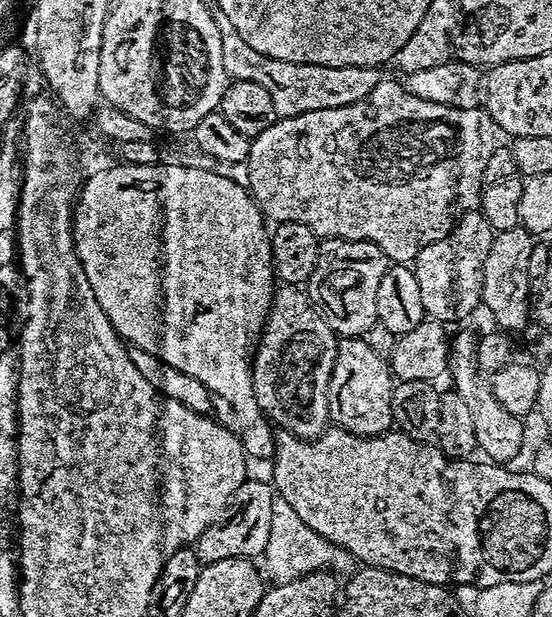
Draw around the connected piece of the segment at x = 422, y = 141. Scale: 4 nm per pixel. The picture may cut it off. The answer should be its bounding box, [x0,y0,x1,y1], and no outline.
[246,79,498,263]

